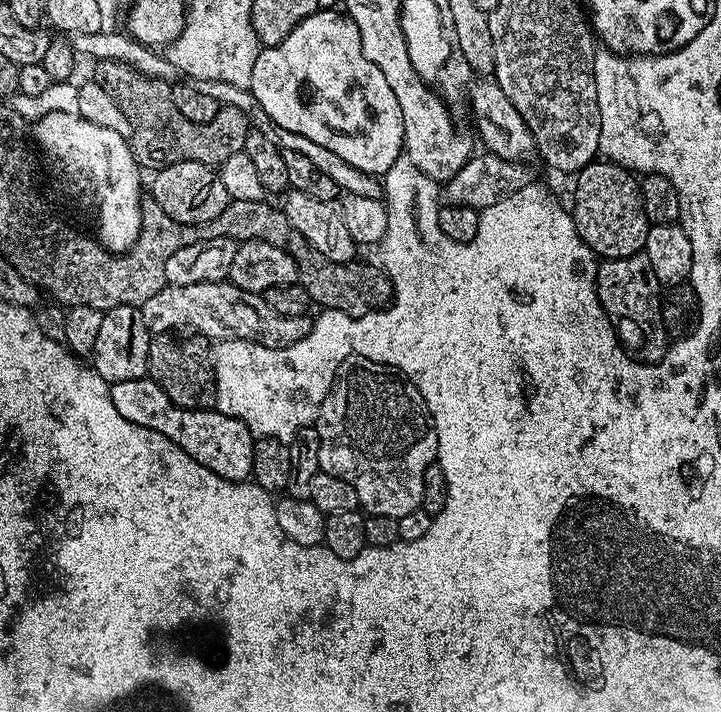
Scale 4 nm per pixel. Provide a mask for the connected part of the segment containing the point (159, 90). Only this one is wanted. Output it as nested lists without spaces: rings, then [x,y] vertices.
[[[128,64],[117,65],[116,72],[118,72],[118,90],[116,89],[116,92],[120,101],[120,109],[130,123],[131,134],[128,138],[132,156],[143,169],[150,168],[150,171],[157,172],[165,165],[176,162],[200,162],[219,166],[226,162],[226,158],[230,158],[230,154],[245,151],[244,143],[248,140],[248,116],[243,112],[243,107],[222,106],[218,110],[218,114],[214,114],[214,118],[210,118],[210,122],[205,124],[190,122],[190,118],[178,114],[178,106],[174,106],[171,83],[142,75]]]

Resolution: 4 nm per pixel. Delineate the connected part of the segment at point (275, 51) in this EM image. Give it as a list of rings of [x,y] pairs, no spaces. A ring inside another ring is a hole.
[[[319,9],[298,23],[280,44],[263,47],[254,62],[249,91],[275,127],[309,137],[313,147],[334,154],[357,173],[381,177],[403,153],[404,127],[398,100],[384,73],[364,56],[358,26],[339,9]]]

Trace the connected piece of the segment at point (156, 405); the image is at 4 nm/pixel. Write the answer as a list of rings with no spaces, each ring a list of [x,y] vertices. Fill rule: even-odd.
[[[147,378],[133,383],[130,390],[133,400],[132,412],[130,411],[132,423],[158,430],[163,437],[170,438],[183,455],[194,458],[220,478],[240,484],[251,477],[256,440],[240,419],[222,415],[214,408],[193,408],[171,402],[166,392]]]

